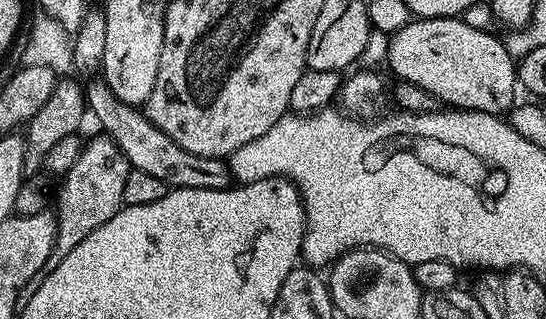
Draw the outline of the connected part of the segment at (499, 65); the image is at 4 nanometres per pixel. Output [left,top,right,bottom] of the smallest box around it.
[388,17,519,116]

